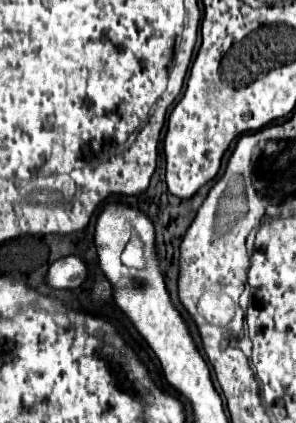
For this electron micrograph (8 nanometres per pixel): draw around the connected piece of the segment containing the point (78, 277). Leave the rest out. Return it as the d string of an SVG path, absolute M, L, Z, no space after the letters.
M66 256L56 260L48 268L44 276L44 284L54 290L76 288L84 282L84 278L86 278L86 264L78 256Z

